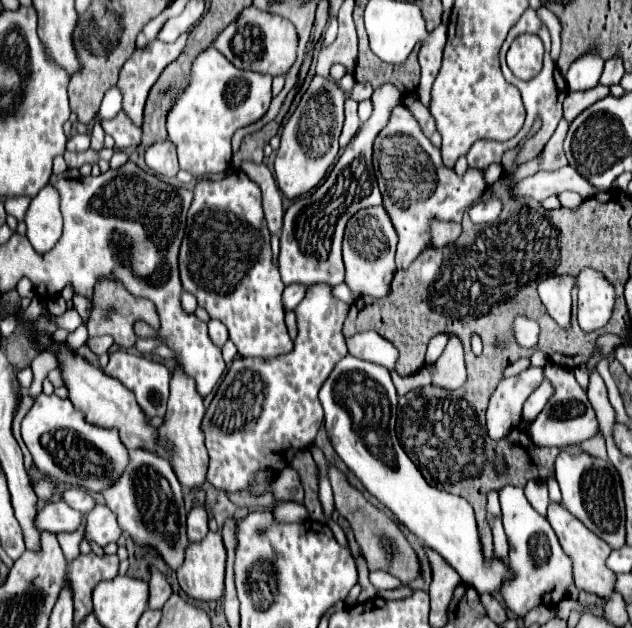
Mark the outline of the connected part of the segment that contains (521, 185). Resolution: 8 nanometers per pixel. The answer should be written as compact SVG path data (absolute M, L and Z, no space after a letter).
M564 166L564 168L554 170L554 172L538 172L534 176L520 180L516 184L516 188L512 188L512 196L514 198L530 196L530 198L542 202L544 198L558 194L558 192L564 192L564 190L574 190L582 196L596 194L596 190L586 180L580 180L578 172L572 166Z

